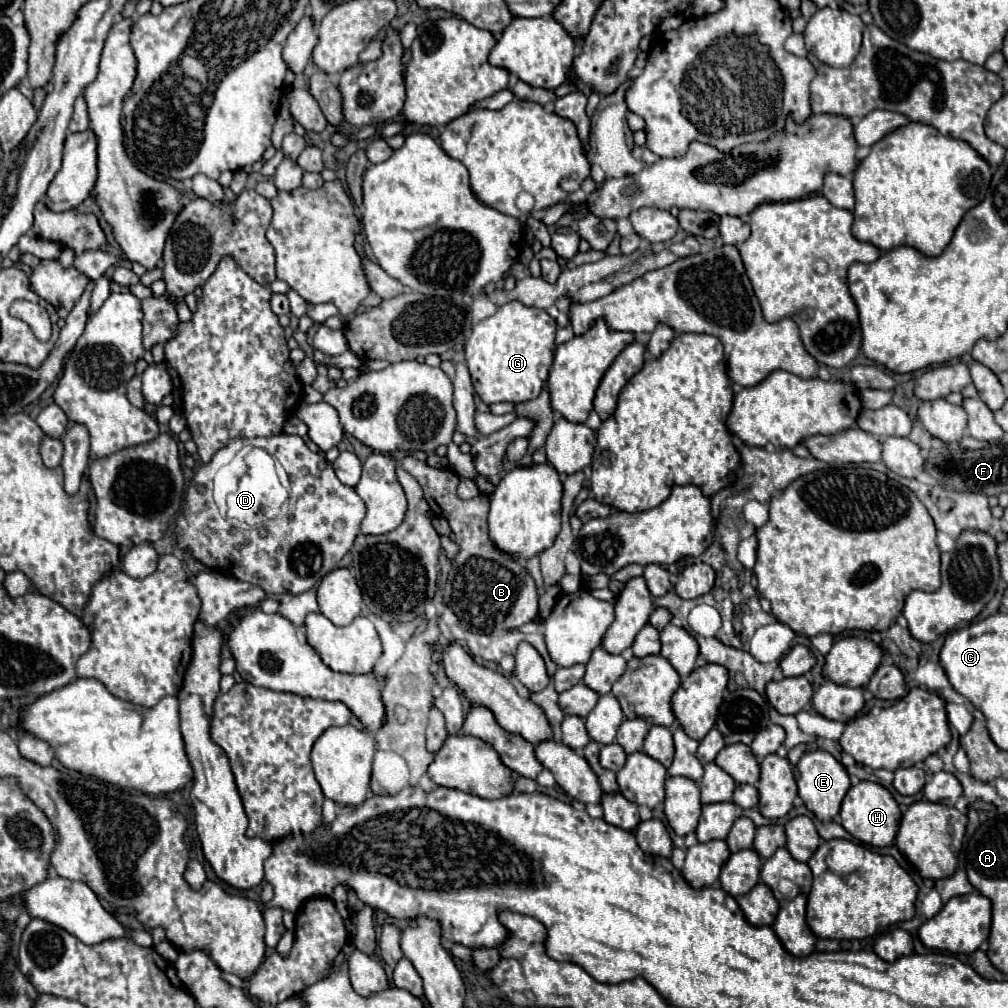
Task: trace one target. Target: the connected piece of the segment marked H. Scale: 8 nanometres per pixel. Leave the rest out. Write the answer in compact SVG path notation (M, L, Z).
M859 781L857 785L853 785L843 803L841 803L841 825L847 833L851 833L857 841L865 843L865 845L873 845L873 847L885 847L889 843L895 841L899 823L901 823L901 811L893 799L893 795L881 787L879 783L873 781Z

